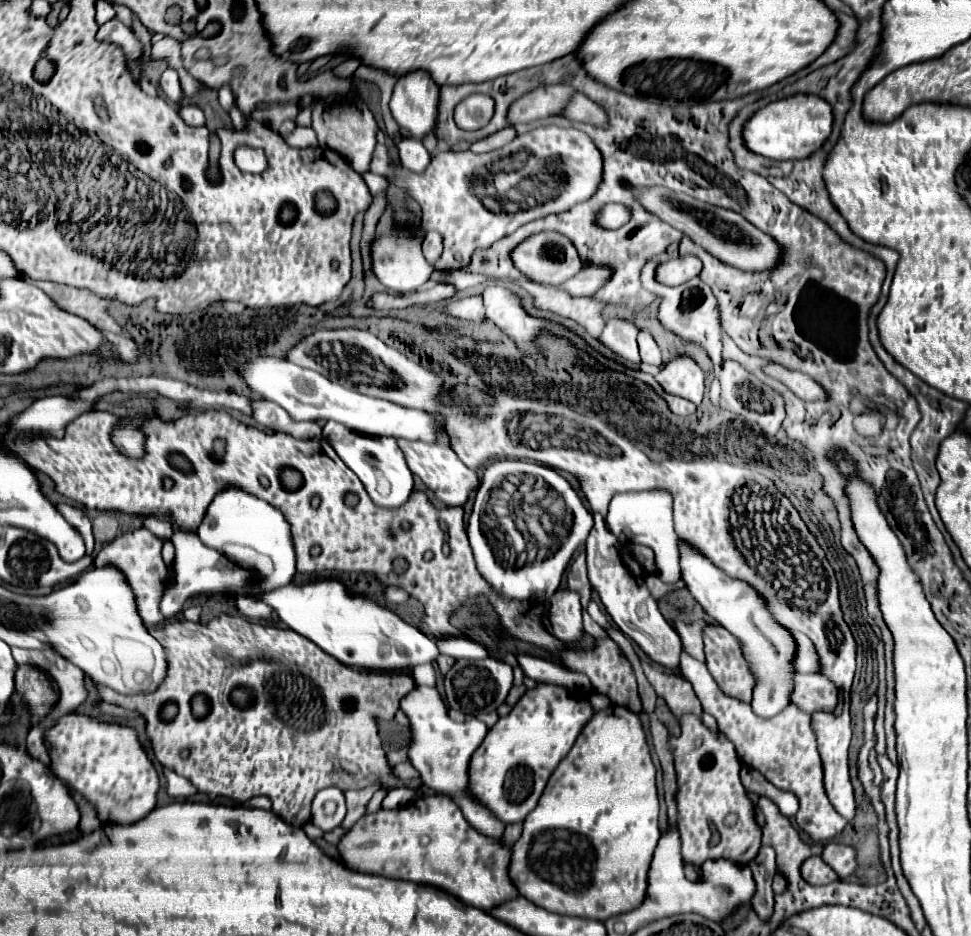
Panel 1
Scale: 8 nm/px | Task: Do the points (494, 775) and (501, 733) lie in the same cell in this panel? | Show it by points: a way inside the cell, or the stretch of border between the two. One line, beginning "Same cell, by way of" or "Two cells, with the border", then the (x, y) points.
Same cell, by way of (500, 757)

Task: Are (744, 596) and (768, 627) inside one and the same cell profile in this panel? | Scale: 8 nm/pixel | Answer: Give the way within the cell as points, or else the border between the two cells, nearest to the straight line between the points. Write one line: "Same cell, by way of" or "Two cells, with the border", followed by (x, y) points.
Same cell, by way of (758, 611)

